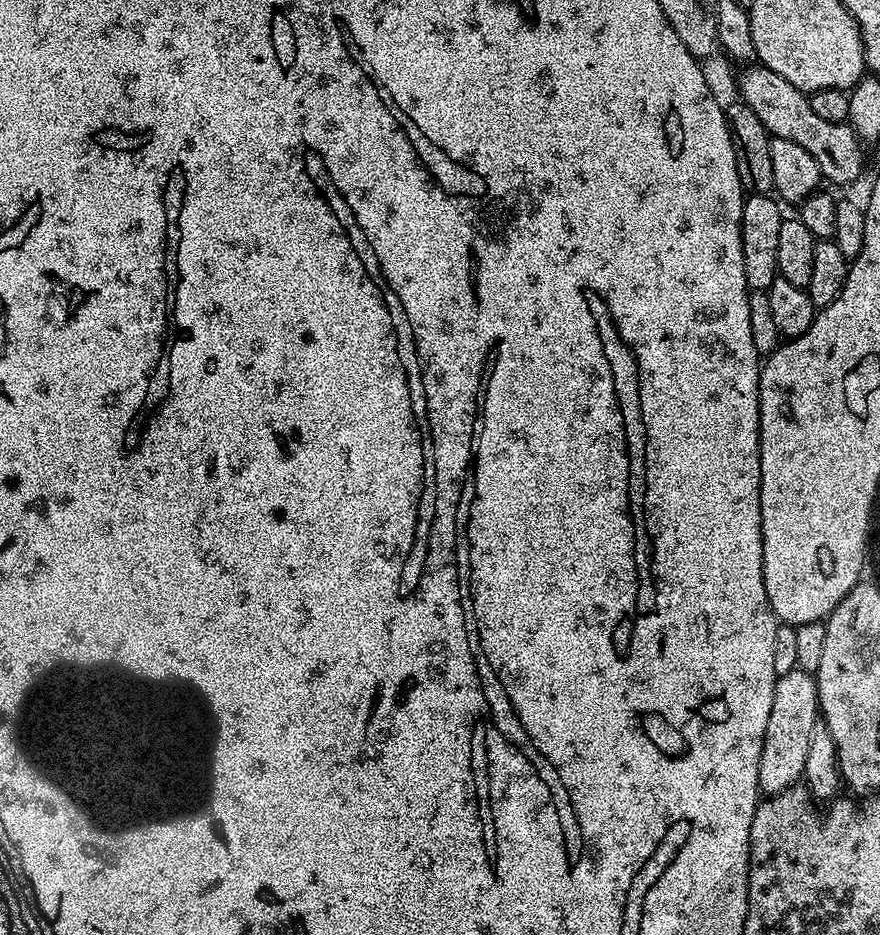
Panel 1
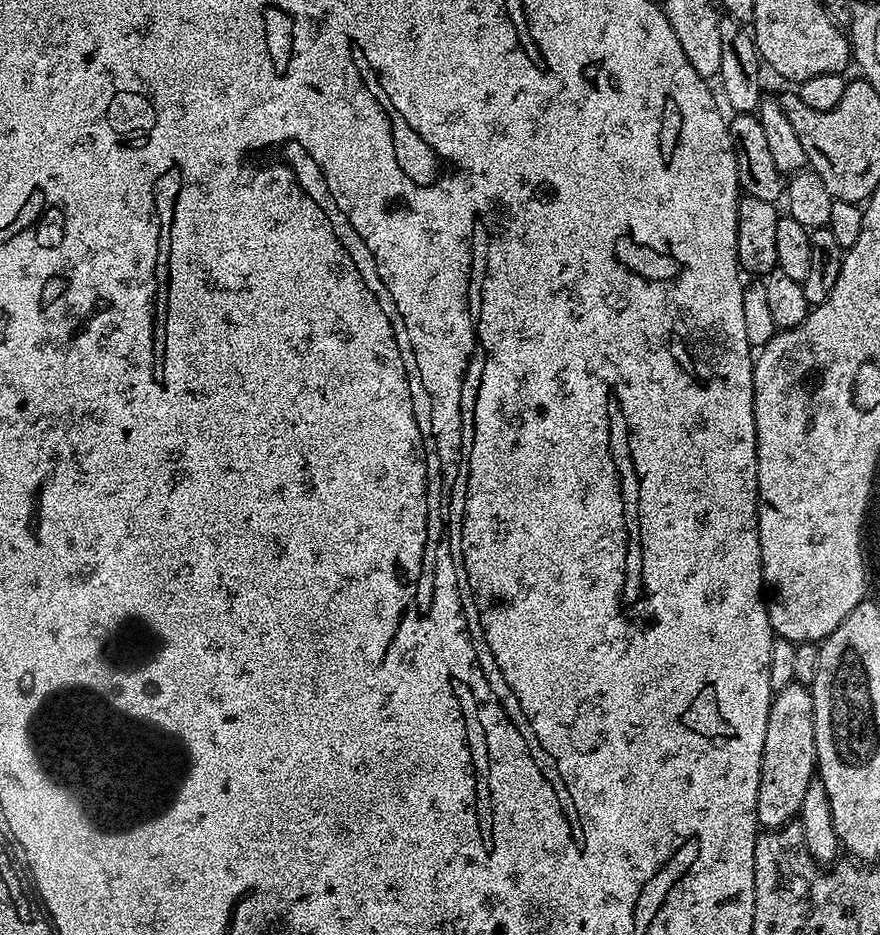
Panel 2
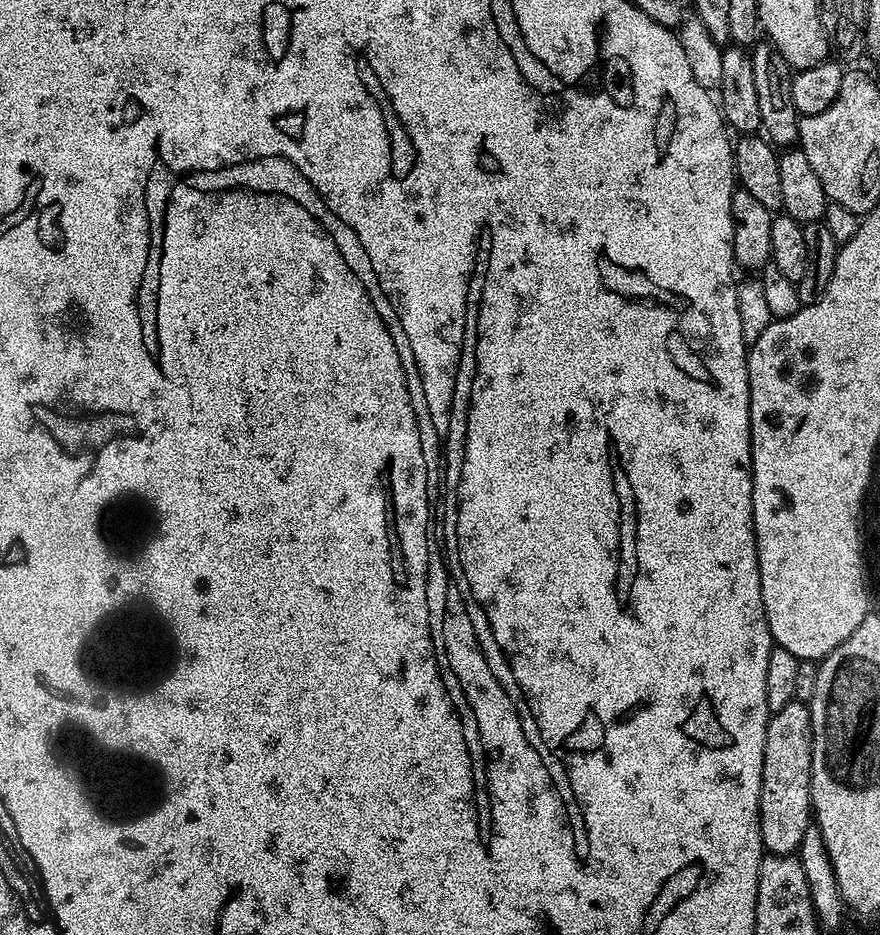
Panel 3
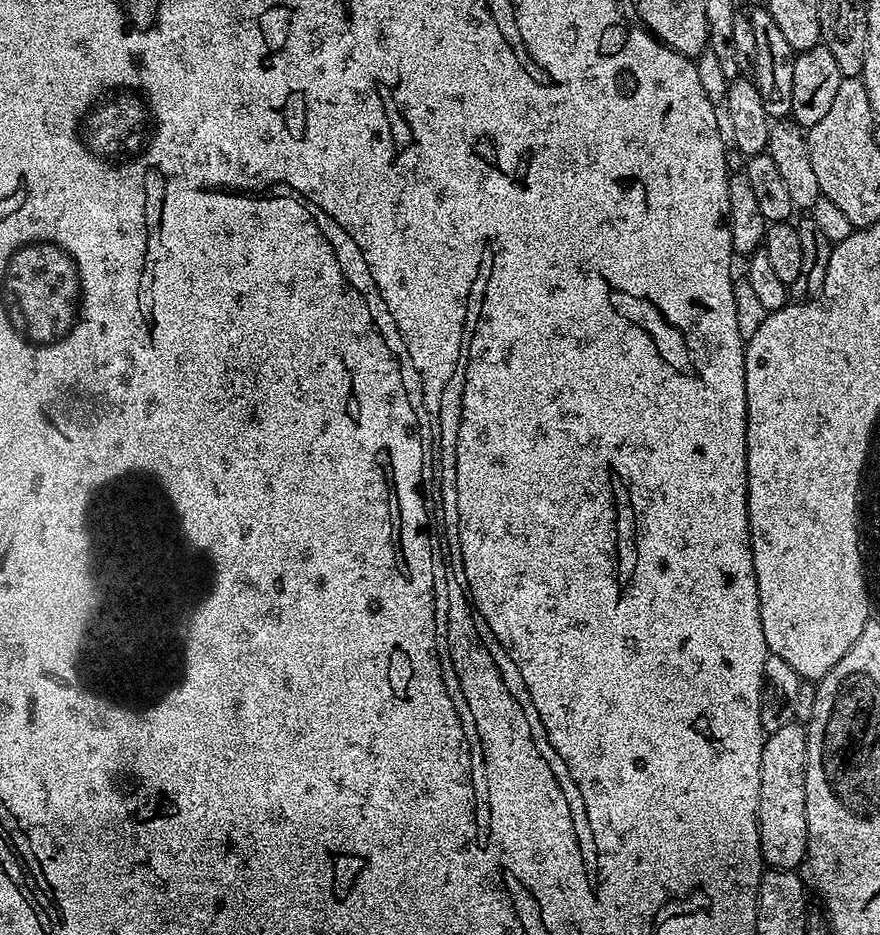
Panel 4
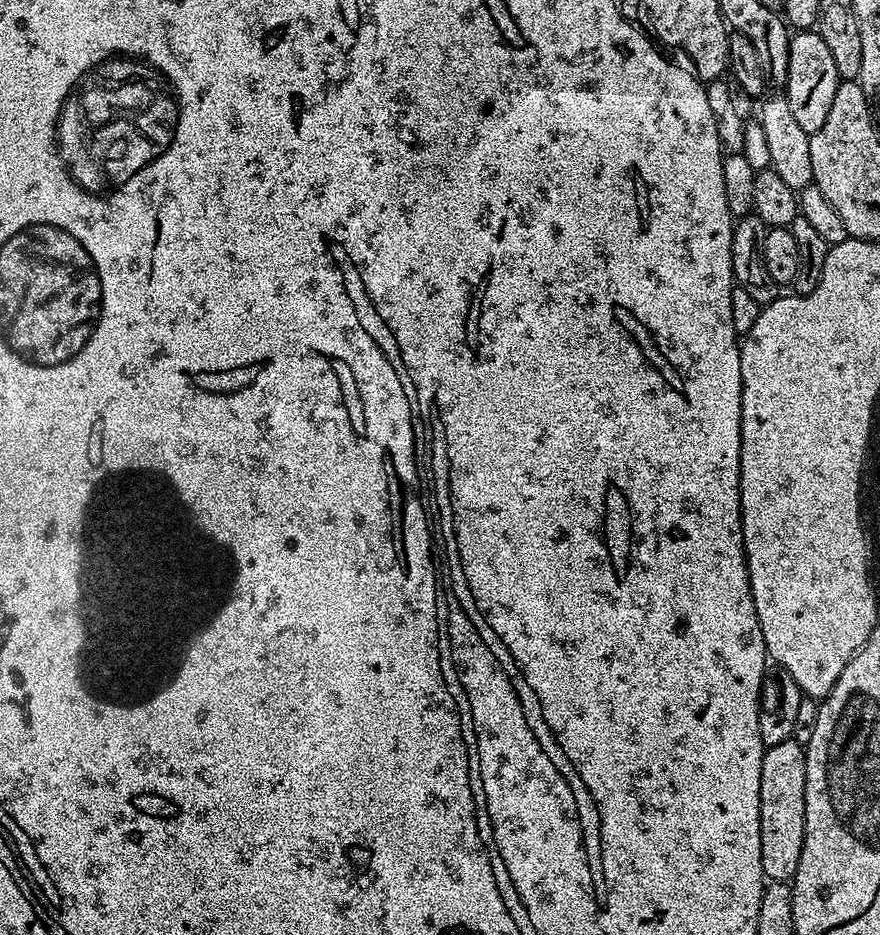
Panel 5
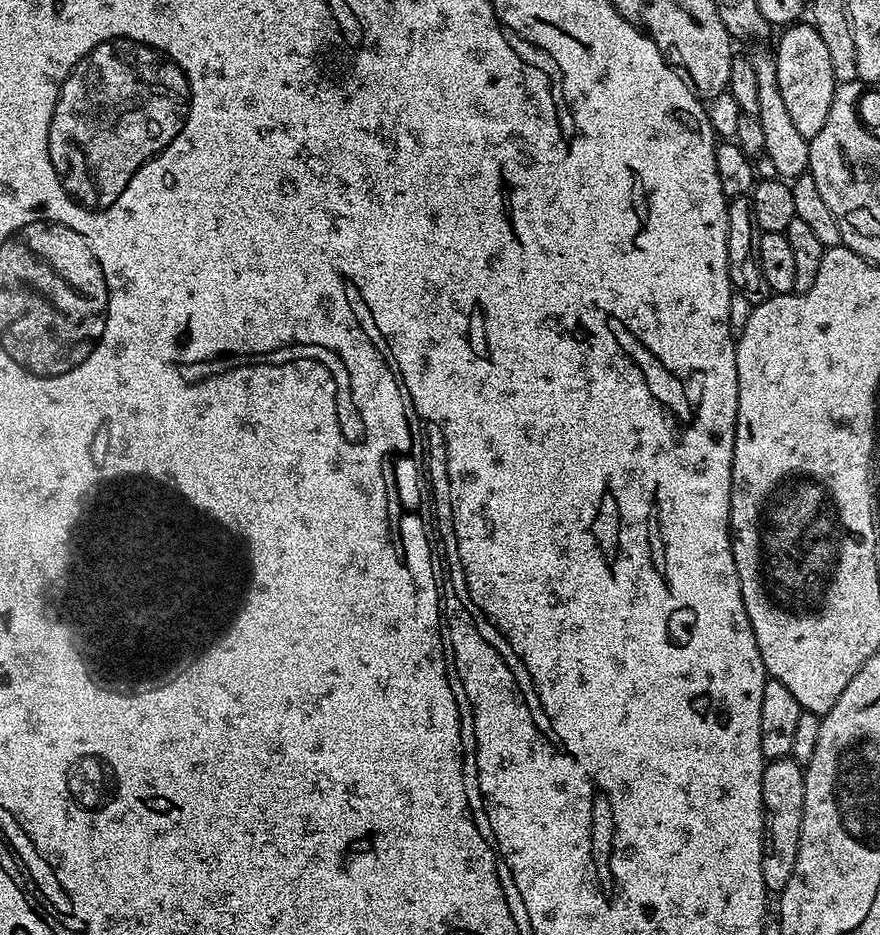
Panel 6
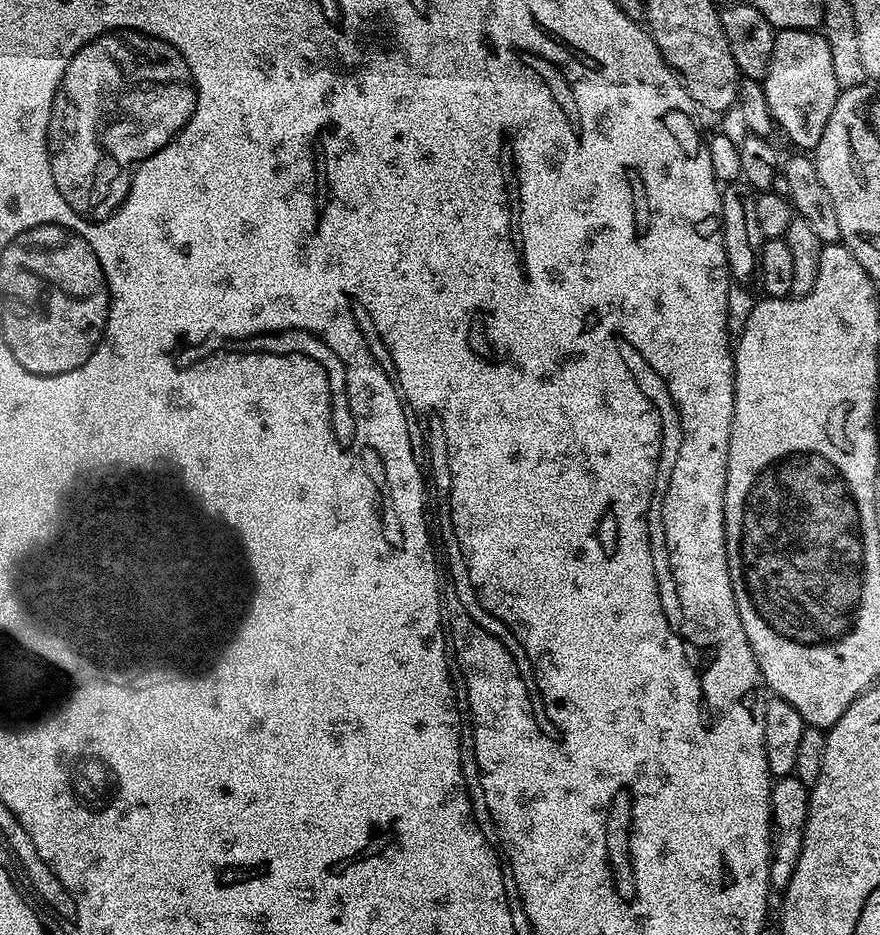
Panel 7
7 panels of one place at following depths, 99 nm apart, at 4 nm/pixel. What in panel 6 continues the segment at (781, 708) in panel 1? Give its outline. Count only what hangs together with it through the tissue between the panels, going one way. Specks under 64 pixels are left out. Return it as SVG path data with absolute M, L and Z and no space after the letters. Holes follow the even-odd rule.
M791 758L765 763L762 774L762 802L766 817L766 854L762 858L762 874L769 893L779 894L786 882L790 882L790 874L794 874L805 798L804 768L801 765Z

